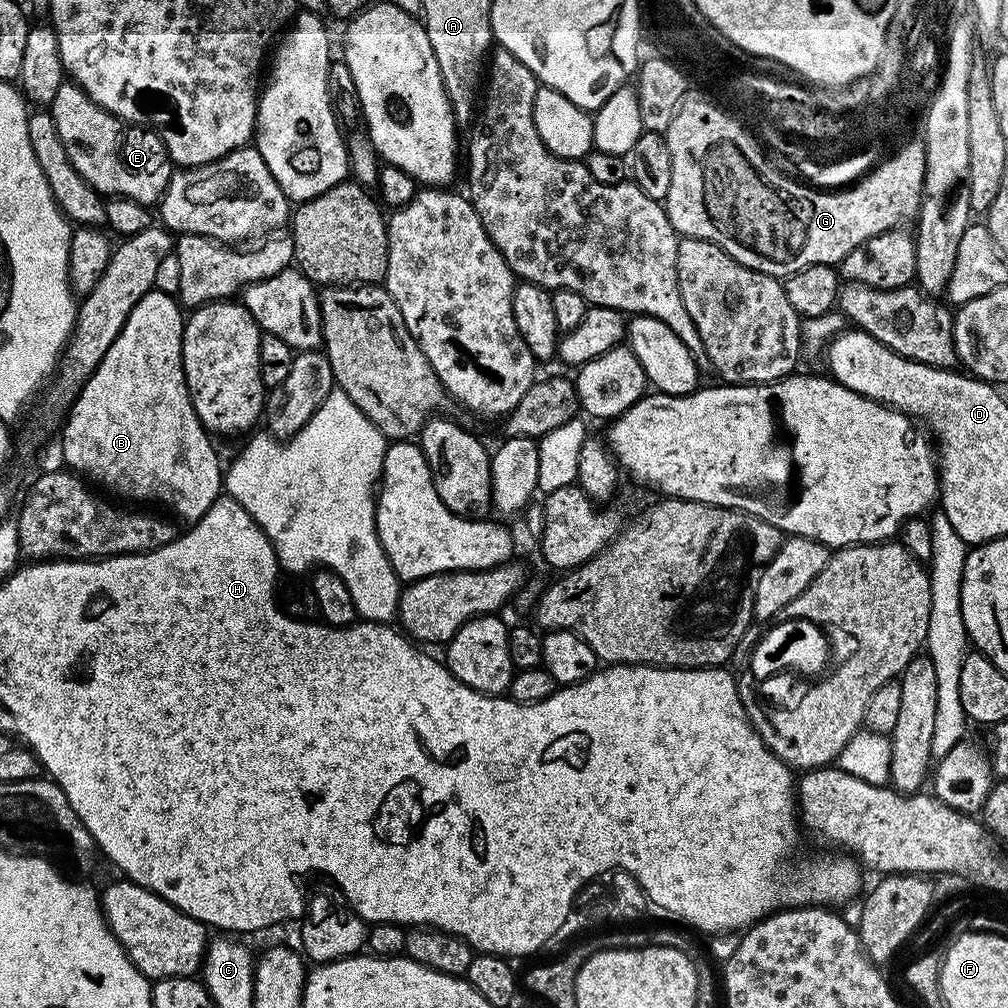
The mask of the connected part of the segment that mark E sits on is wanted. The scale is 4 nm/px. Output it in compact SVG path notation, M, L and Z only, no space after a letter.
M71 82L58 86L58 94L54 94L50 111L54 118L54 126L58 129L58 138L62 138L62 146L66 146L70 162L74 162L74 170L78 170L78 174L82 174L82 178L86 178L86 182L90 182L90 186L94 186L94 190L101 196L124 197L134 203L152 206L164 195L174 165L169 160L164 141L157 132L125 124L114 114L102 110L102 106L95 104L77 84Z

